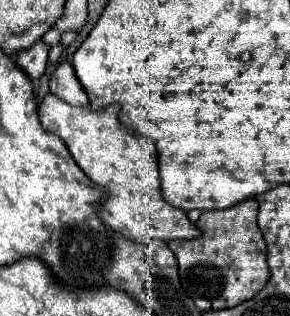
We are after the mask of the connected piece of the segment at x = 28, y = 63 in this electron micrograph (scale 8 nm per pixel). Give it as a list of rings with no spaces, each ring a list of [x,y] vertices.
[[[38,41],[32,49],[20,51],[16,55],[16,65],[30,77],[30,79],[40,79],[42,73],[46,71],[46,57],[48,57],[48,47]]]

